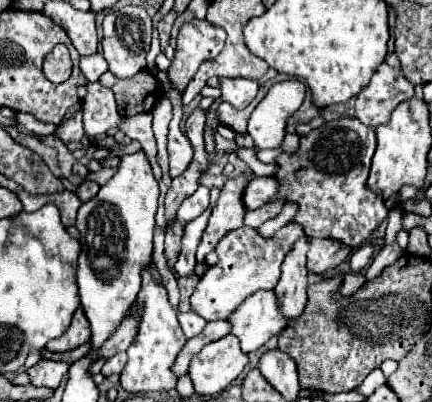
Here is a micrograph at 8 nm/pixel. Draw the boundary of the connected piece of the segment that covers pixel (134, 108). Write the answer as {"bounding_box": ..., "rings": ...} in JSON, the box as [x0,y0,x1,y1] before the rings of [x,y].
{"bounding_box":[101,69,161,117],"rings":[[[145,69],[131,79],[117,79],[107,71],[101,77],[101,83],[113,89],[121,117],[151,111],[155,101],[161,97],[161,83]]]}

